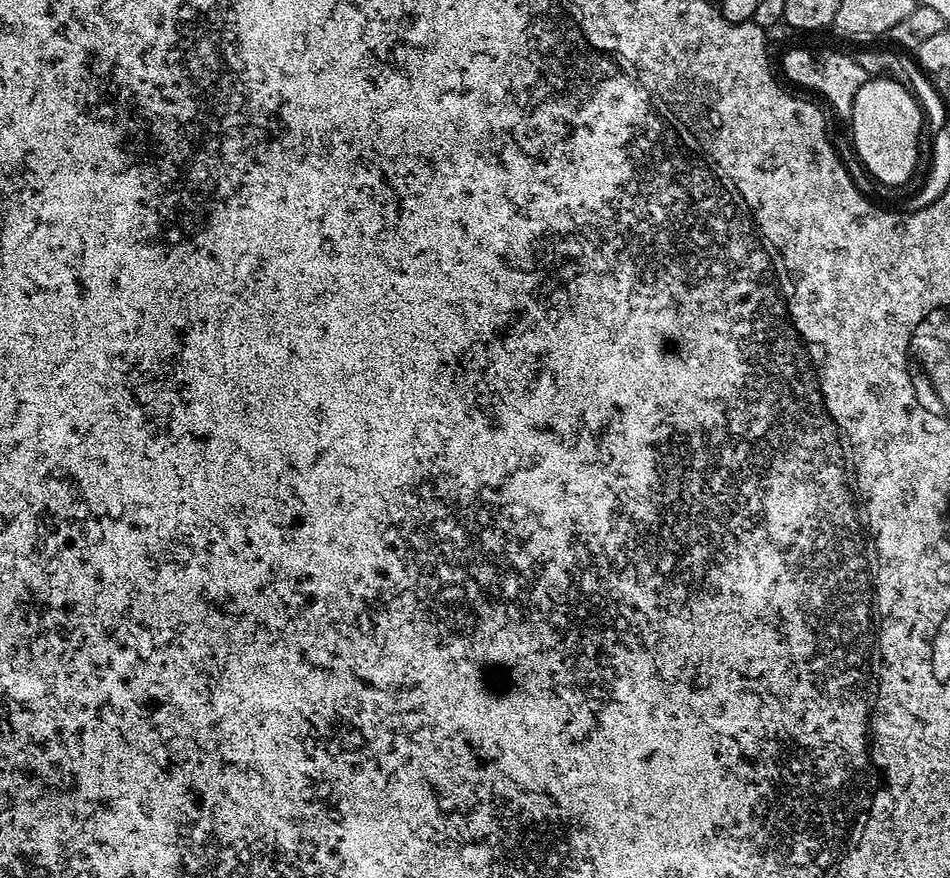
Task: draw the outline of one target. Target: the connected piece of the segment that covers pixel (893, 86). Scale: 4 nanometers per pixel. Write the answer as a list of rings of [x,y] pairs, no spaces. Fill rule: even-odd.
[[[870,78],[854,94],[854,110],[850,127],[851,147],[855,159],[862,163],[865,173],[875,183],[889,184],[896,188],[899,184],[908,184],[918,172],[916,163],[922,153],[920,147],[920,127],[925,127],[919,101],[905,85],[893,80]]]

